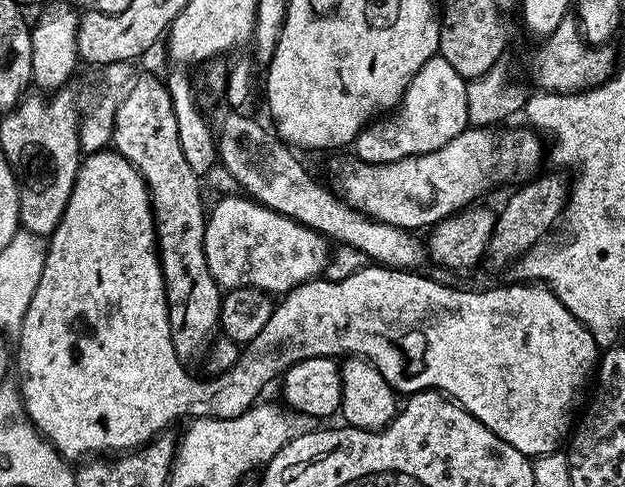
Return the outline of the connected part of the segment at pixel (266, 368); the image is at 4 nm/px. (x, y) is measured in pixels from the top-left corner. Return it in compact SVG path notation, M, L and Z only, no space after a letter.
M106 148L95 153L88 153L80 161L79 171L73 184L73 192L69 196L69 204L57 224L57 228L49 235L47 255L45 256L45 268L41 272L41 280L37 284L37 292L33 292L33 300L23 317L23 323L19 326L19 354L17 350L17 366L24 370L23 382L21 381L21 393L23 403L27 409L27 415L32 424L39 429L47 441L55 445L55 449L68 460L83 460L88 457L90 450L95 452L130 452L141 446L147 445L156 434L162 434L178 418L236 418L250 410L260 401L259 393L278 379L293 364L310 358L335 358L342 356L354 356L365 358L372 362L385 376L385 380L400 395L410 396L418 394L421 390L438 390L446 394L448 398L459 403L467 409L481 424L485 424L501 440L513 444L521 453L528 456L540 456L554 454L560 449L562 442L572 433L573 423L577 418L575 405L579 402L579 393L588 386L596 373L601 357L600 343L596 342L590 330L586 330L561 304L559 297L552 290L542 284L500 284L496 290L487 290L482 294L479 290L463 290L459 286L446 286L445 283L437 283L423 272L412 272L384 266L380 264L368 264L352 275L344 279L331 281L326 276L313 278L309 282L302 282L295 286L290 293L282 295L281 301L276 305L273 316L269 316L269 324L261 328L256 338L246 343L245 349L240 353L239 361L225 371L222 371L220 382L194 382L191 374L186 370L184 359L173 348L171 329L169 328L169 312L167 311L167 297L165 296L165 284L163 273L159 267L159 251L155 240L155 215L151 209L151 191L143 183L143 177L137 173L134 164L125 160L114 149Z

